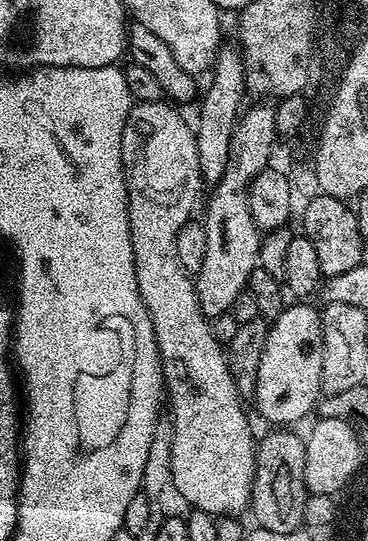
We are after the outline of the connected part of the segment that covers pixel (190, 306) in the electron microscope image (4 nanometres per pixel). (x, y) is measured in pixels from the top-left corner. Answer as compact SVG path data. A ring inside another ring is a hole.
M143 100L134 103L129 112L127 122L123 126L123 138L121 139L121 166L125 169L125 182L129 186L129 225L131 226L131 250L133 251L133 263L135 264L135 278L137 279L137 289L143 298L143 306L153 323L153 333L157 339L157 352L161 355L161 378L163 381L163 392L167 397L167 408L171 417L173 429L173 441L171 442L171 474L173 475L173 486L181 499L185 500L190 509L198 512L211 512L214 517L232 516L236 517L239 512L250 507L253 498L253 475L255 474L255 462L257 461L257 444L253 432L249 429L249 420L245 417L245 412L241 409L243 398L237 392L235 382L229 373L229 362L223 345L218 342L213 333L210 321L203 314L199 306L199 298L195 287L195 280L190 273L185 271L185 267L179 262L175 254L175 238L179 230L194 215L193 207L197 204L197 195L203 189L201 178L201 167L199 166L199 154L197 153L197 137L194 129L185 125L185 120L177 112L178 109L172 103L161 100Z

